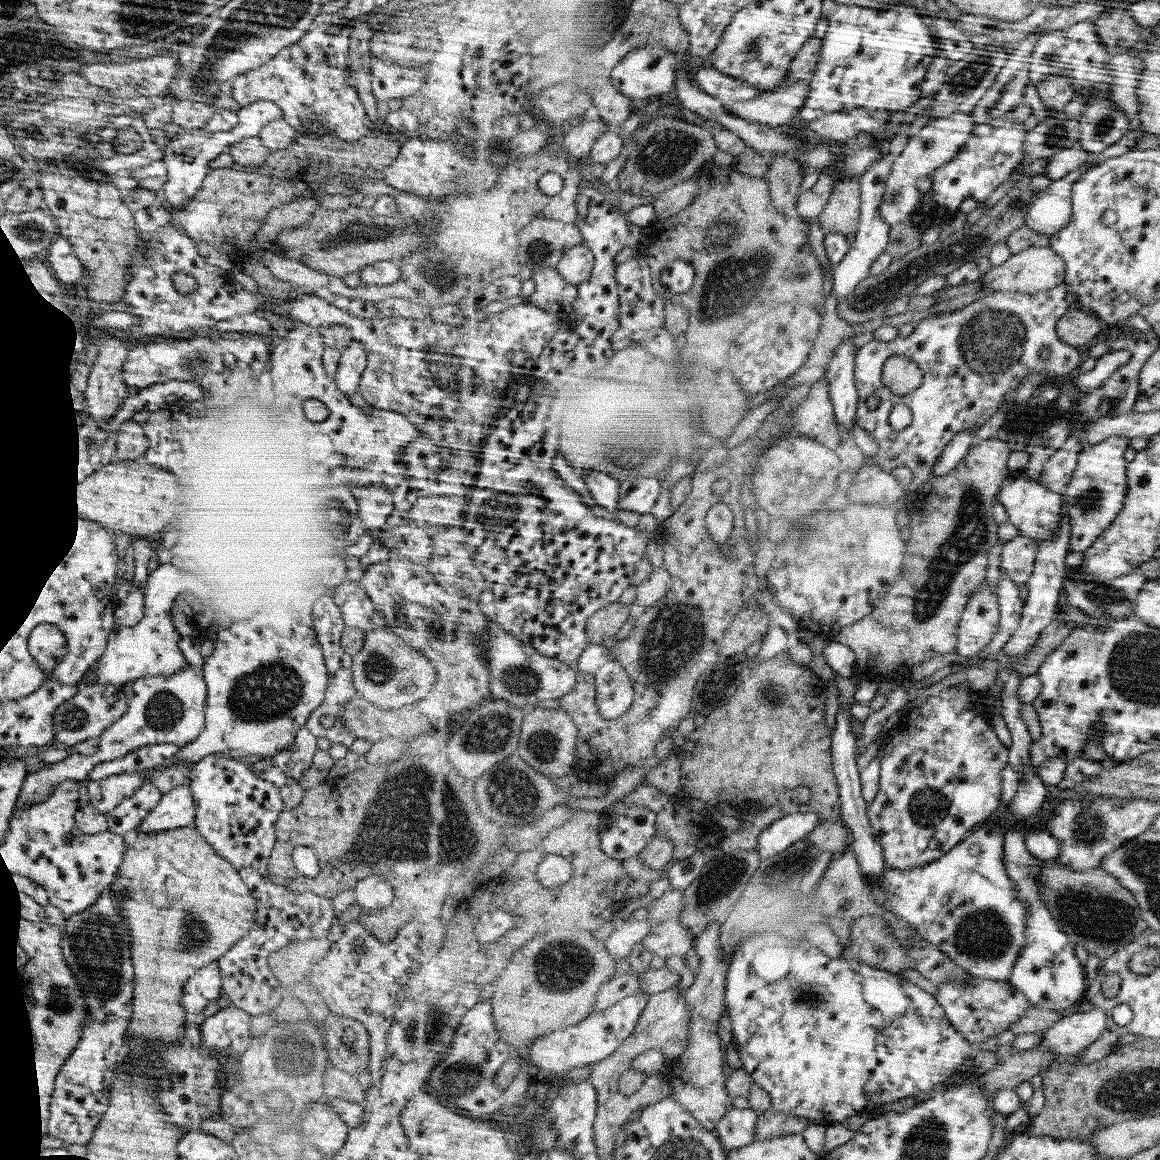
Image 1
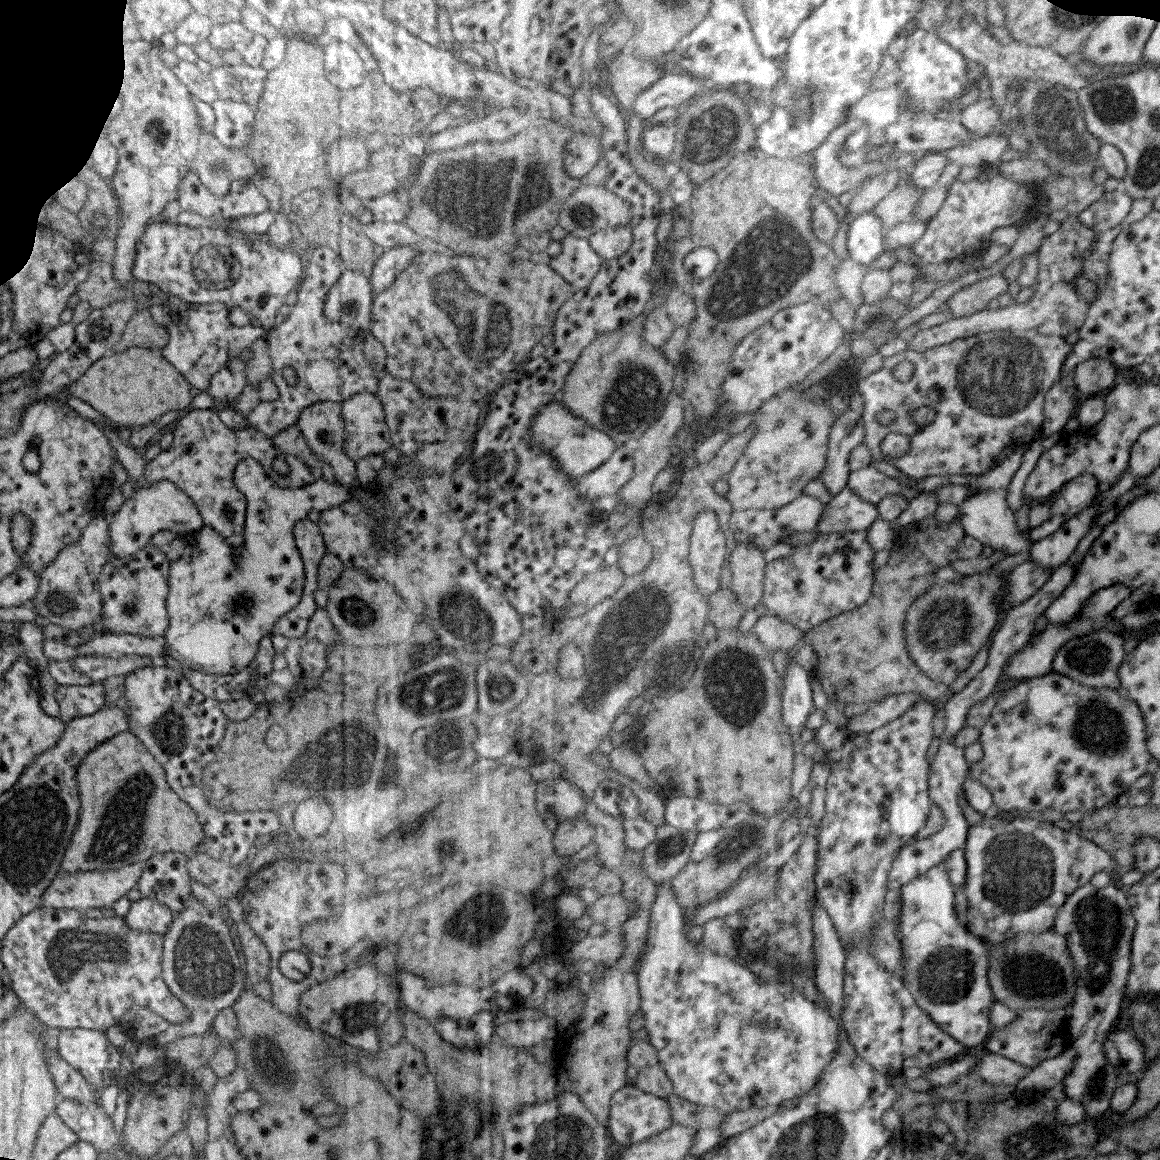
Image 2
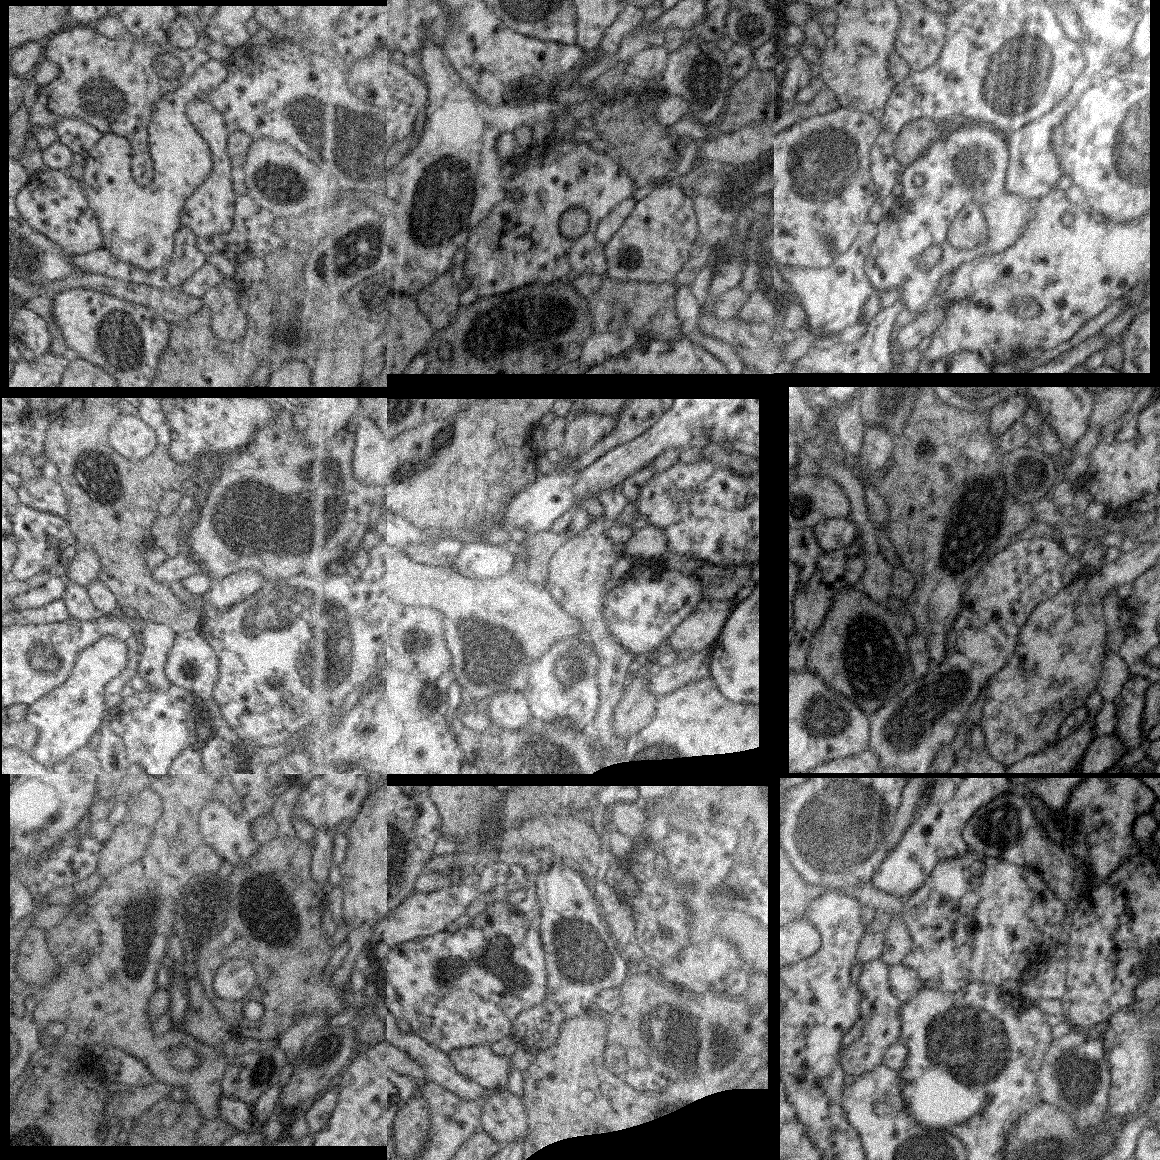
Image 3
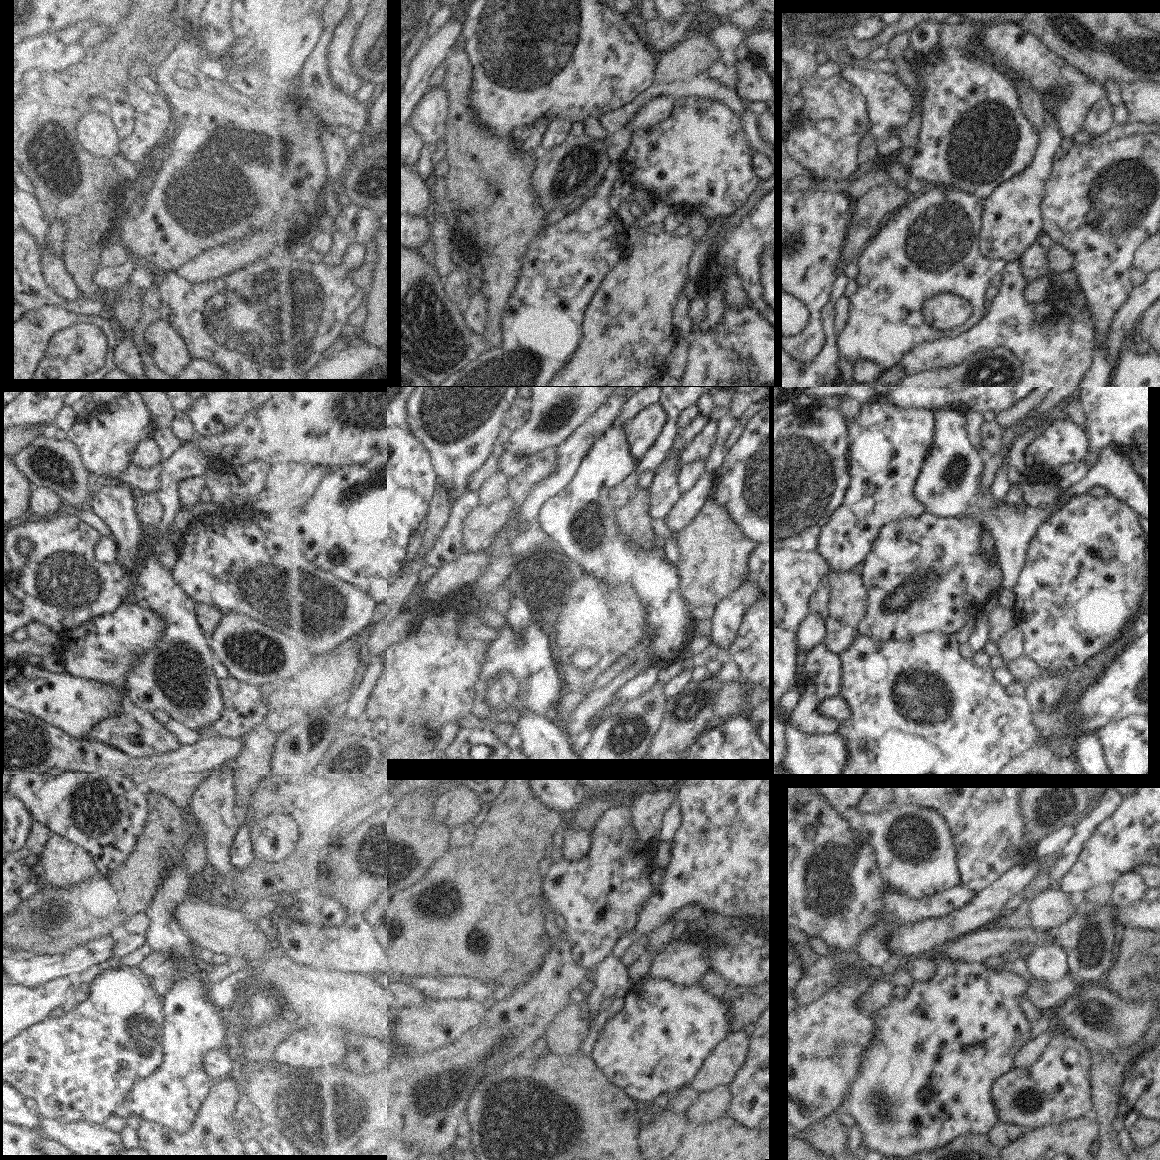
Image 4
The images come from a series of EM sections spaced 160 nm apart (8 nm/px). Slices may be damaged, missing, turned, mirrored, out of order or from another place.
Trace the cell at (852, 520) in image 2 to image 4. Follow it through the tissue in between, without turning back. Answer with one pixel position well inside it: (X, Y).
(643, 431)

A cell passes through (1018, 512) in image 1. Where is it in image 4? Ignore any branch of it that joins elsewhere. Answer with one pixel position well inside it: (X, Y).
(724, 363)

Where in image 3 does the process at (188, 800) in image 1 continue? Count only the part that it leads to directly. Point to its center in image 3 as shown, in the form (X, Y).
(392, 828)

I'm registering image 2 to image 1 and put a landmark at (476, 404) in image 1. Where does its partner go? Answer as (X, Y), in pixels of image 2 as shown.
(487, 354)

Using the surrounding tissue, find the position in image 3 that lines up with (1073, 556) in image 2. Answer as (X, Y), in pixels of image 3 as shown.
(936, 323)

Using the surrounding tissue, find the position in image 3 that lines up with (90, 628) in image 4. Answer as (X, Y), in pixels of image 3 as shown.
(124, 149)

